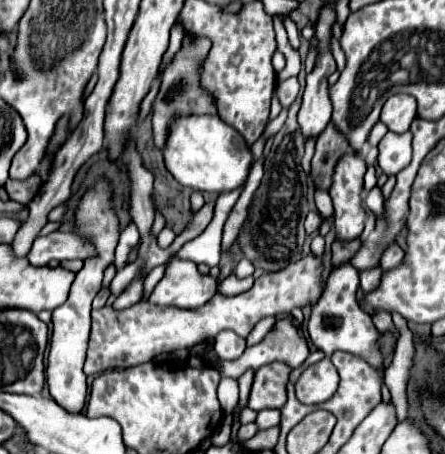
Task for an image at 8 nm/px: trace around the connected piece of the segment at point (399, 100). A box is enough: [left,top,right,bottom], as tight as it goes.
[380,94,416,134]

